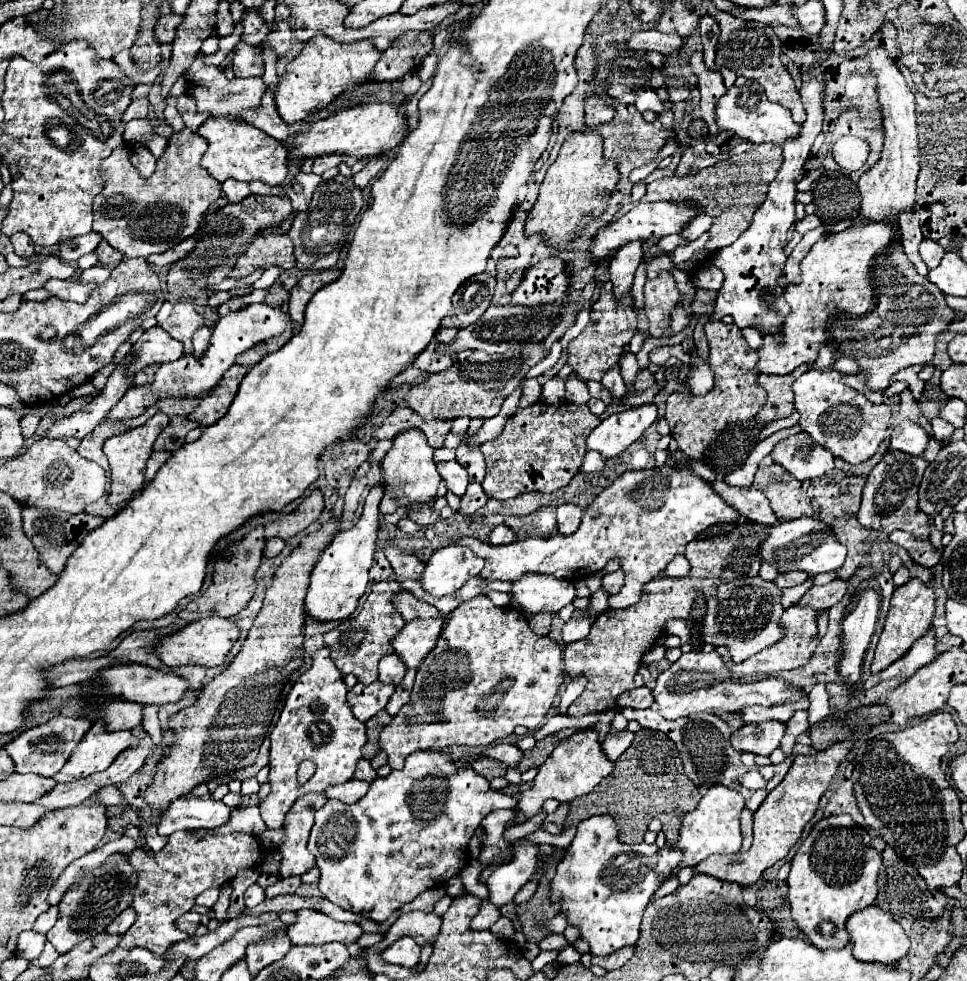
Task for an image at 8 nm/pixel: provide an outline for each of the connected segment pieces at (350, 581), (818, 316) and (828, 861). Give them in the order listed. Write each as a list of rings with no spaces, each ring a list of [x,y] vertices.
[[[378,483],[370,487],[370,493],[364,503],[362,517],[358,523],[346,531],[338,531],[334,535],[332,543],[322,551],[310,579],[308,595],[306,595],[306,613],[320,621],[330,621],[330,619],[346,619],[354,613],[358,599],[366,591],[368,585],[368,569],[372,565],[374,557],[374,547],[378,539],[378,529],[380,529],[380,499],[384,495],[384,485]]]
[[[860,223],[854,227],[848,227],[840,233],[828,233],[820,237],[808,255],[800,263],[800,281],[786,285],[786,303],[790,305],[790,315],[786,315],[786,323],[782,323],[782,335],[778,341],[778,335],[764,335],[764,343],[758,351],[758,373],[778,373],[788,375],[798,365],[814,363],[818,347],[828,341],[828,327],[830,319],[836,313],[848,313],[848,315],[864,315],[872,309],[874,293],[870,285],[870,267],[874,265],[874,257],[886,247],[896,241],[896,229],[890,223]]]
[[[832,815],[818,821],[792,859],[792,871],[786,879],[790,893],[792,919],[802,929],[812,945],[818,949],[840,949],[850,939],[846,933],[846,919],[870,905],[874,905],[878,887],[876,877],[882,865],[880,853],[872,847],[868,831],[850,815]]]

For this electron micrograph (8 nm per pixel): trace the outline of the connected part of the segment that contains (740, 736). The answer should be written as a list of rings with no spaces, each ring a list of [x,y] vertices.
[[[766,721],[766,723],[750,723],[740,727],[736,733],[732,733],[732,747],[736,751],[748,751],[754,755],[770,755],[774,749],[778,749],[782,737],[784,737],[786,725],[780,721]]]

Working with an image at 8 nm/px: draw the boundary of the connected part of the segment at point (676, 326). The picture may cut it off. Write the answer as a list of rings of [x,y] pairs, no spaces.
[[[678,303],[678,305],[674,307],[674,311],[672,311],[670,333],[668,333],[668,335],[664,335],[664,337],[674,337],[674,335],[678,335],[678,333],[688,325],[688,321],[690,321],[690,315],[686,313],[684,305],[682,305],[682,303]]]

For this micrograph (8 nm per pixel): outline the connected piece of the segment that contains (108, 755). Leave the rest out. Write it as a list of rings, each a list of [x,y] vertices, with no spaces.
[[[94,723],[88,733],[80,739],[76,751],[70,755],[62,771],[54,775],[60,783],[70,783],[76,779],[86,779],[92,773],[104,771],[112,765],[120,751],[130,747],[130,731],[104,731],[102,723]]]

